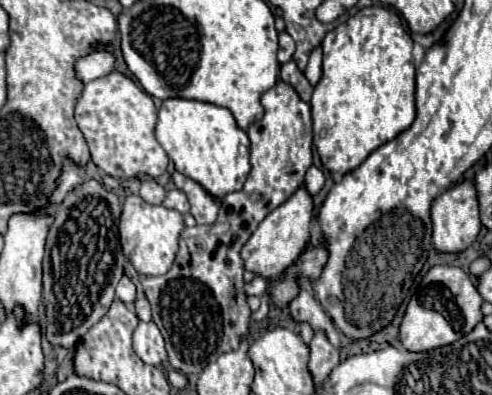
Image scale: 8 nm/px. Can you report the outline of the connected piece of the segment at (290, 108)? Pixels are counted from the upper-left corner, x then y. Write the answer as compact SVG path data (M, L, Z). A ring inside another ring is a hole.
M277 81L277 85L275 85L273 89L269 89L269 91L261 97L261 103L263 103L263 107L265 107L263 119L259 119L257 123L251 123L249 129L247 129L247 135L249 135L249 139L251 139L251 173L249 173L249 177L247 177L243 189L241 189L241 191L235 191L235 193L227 193L227 195L221 199L221 209L219 209L219 217L217 217L215 223L211 223L211 225L195 225L195 227L185 227L185 229L183 229L181 239L179 239L177 257L175 257L175 261L173 261L173 267L171 267L165 275L145 277L145 279L143 279L143 291L145 291L145 295L147 295L147 299L149 299L151 307L153 307L153 321L155 321L155 325L159 327L159 331L161 331L161 335L163 335L163 339L165 339L165 349L167 349L167 355L169 355L169 363L171 363L173 369L177 369L177 371L183 373L183 375L197 375L197 373L201 373L205 365L209 365L211 361L215 361L215 359L217 359L219 355L223 355L223 353L235 351L235 349L239 347L241 339L247 337L249 325L251 325L253 319L251 319L251 309L249 309L249 305L247 305L247 295L245 295L245 289L243 289L243 285L245 285L245 281L243 281L243 271L245 271L245 269L243 269L243 263L241 263L241 247L249 241L249 235L253 235L253 231L257 229L259 221L263 221L275 207L279 207L285 199L289 199L289 197L295 193L295 189L305 181L305 173L307 173L307 169L311 167L311 161L313 161L313 151L311 151L311 149L313 149L313 129L311 129L311 107L309 107L309 103L301 101L301 99L297 97L297 93L291 89L291 85L287 85L287 83L283 83L283 81Z

